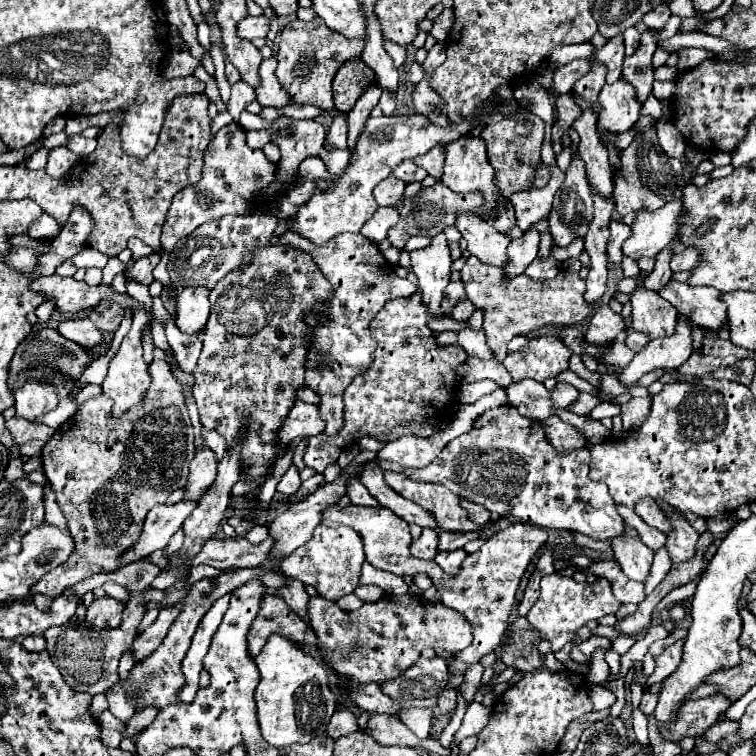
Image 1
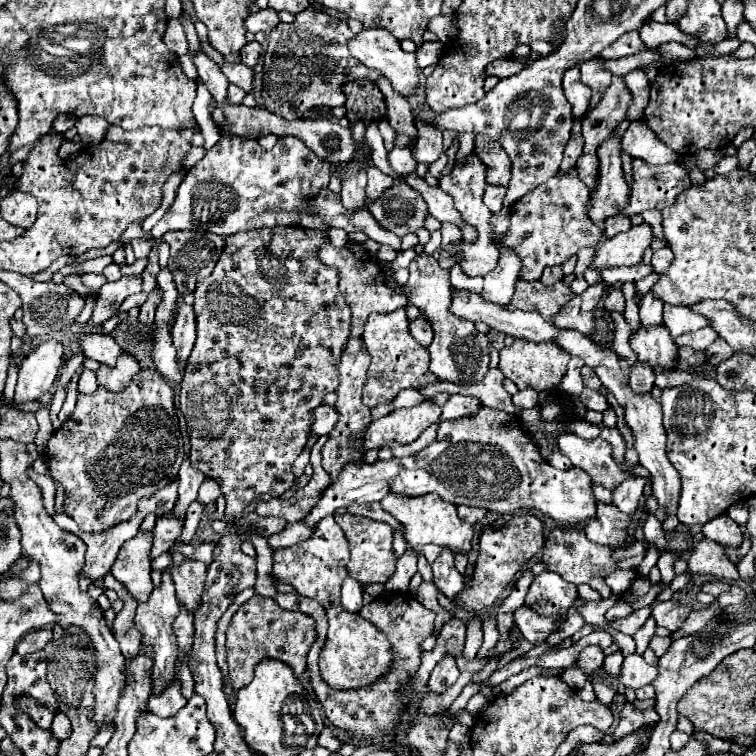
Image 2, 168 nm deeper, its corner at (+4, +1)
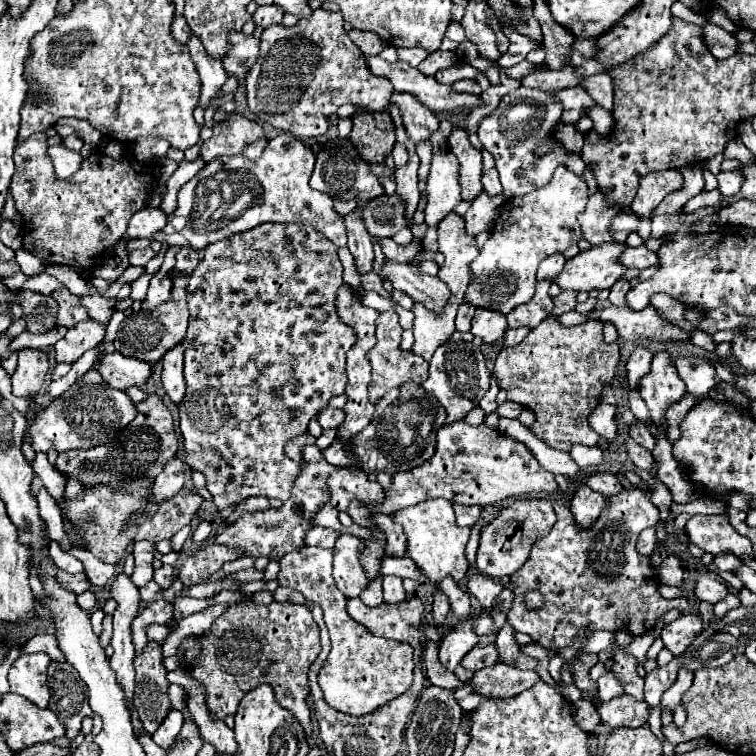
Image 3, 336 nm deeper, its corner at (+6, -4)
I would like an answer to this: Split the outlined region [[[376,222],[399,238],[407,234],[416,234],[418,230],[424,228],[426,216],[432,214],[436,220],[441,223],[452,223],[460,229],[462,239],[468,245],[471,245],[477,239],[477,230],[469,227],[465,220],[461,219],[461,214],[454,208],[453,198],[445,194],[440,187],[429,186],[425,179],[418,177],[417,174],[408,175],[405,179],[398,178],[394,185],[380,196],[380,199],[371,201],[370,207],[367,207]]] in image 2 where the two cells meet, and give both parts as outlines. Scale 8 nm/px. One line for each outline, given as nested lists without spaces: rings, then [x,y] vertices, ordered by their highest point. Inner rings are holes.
[[[416,173],[406,176],[405,183],[420,192],[429,213],[436,220],[441,223],[452,223],[455,227],[458,227],[463,241],[468,245],[475,242],[478,237],[476,228],[469,227],[469,224],[461,219],[461,214],[454,208],[453,198],[449,194],[445,194],[440,187],[429,186],[425,179],[418,177]]]
[[[402,178],[395,180],[394,185],[380,199],[371,201],[367,210],[382,228],[400,239],[424,228],[429,214],[423,196]]]

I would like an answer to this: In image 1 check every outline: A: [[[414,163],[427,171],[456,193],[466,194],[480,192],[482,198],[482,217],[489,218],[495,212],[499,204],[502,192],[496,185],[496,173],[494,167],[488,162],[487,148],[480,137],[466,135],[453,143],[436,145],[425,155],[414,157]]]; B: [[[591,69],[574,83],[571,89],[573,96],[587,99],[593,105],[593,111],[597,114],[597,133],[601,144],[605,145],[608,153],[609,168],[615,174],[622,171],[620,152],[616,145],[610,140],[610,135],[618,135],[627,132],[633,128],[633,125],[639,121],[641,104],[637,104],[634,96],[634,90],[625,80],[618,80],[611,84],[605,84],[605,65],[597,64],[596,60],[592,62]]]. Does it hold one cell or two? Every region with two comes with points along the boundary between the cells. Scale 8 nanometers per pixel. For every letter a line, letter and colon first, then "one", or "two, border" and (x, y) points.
A: two, border (445, 144), (444, 162), (441, 179)
B: two, border (605, 84), (596, 95), (596, 105), (599, 109), (599, 114)

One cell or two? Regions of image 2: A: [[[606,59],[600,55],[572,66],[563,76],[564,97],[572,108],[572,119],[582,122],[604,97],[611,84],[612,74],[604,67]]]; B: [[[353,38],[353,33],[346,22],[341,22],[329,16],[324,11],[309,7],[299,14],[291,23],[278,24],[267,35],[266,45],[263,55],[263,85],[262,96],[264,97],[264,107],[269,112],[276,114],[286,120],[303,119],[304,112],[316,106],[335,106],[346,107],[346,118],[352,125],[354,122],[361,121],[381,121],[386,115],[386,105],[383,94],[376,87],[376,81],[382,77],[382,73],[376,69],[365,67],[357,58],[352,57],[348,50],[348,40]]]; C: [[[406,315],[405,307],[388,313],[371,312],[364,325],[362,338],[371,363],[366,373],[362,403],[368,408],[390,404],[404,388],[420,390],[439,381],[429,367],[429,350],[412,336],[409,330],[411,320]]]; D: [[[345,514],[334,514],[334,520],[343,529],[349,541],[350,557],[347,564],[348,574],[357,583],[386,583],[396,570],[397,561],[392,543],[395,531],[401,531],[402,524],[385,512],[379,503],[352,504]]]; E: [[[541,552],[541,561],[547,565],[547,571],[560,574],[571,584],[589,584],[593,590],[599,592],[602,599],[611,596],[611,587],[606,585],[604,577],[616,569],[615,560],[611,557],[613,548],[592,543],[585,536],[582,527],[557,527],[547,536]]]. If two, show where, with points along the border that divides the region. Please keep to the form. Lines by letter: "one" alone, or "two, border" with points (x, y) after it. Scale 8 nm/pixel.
A: two, border (581, 65), (580, 78), (591, 89), (589, 105), (592, 108)
B: two, border (375, 83), (369, 79), (347, 81), (340, 88), (345, 98), (344, 104)
C: one
D: two, border (347, 512), (383, 521), (394, 531)
E: one

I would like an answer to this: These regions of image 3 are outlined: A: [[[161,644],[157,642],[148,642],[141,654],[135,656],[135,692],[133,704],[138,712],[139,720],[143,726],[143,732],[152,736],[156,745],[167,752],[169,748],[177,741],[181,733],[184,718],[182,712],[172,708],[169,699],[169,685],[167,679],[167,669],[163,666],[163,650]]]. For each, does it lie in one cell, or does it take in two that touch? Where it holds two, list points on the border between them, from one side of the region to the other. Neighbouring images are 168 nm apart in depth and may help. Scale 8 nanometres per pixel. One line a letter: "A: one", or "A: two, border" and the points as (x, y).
A: two, border (172, 709), (166, 714), (151, 735)

